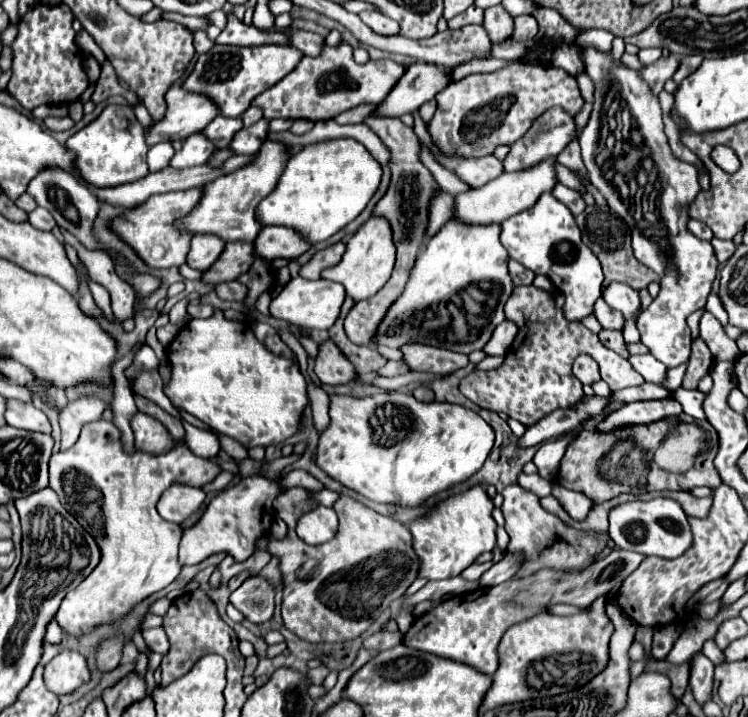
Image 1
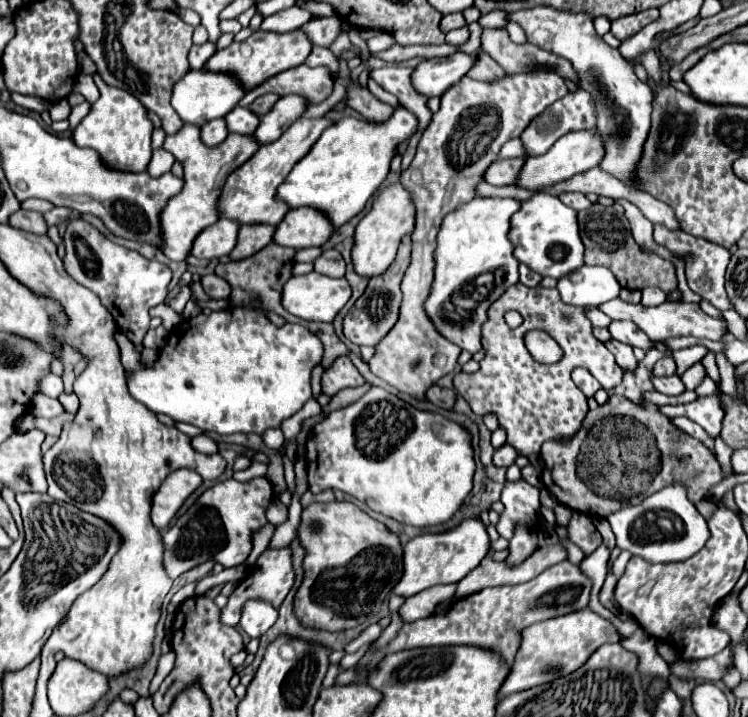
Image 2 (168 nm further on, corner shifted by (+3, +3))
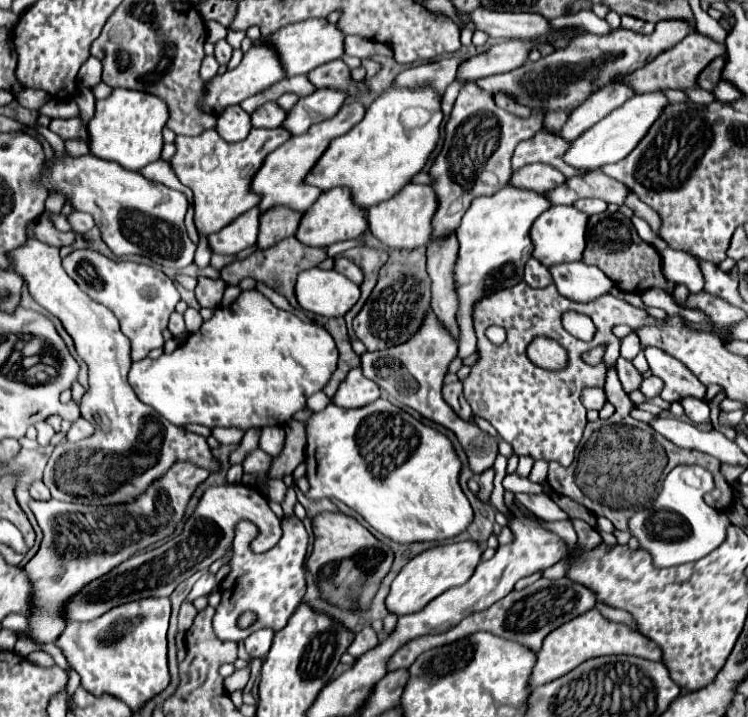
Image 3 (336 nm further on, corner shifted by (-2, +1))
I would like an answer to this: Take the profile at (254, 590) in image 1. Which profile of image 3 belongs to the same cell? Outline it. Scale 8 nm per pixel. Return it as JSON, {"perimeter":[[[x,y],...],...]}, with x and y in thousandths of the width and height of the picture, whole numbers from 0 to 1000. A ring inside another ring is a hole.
{"perimeter":[[[342,879],[340,884],[334,884],[334,890],[329,890],[326,895],[334,918],[353,918],[364,901],[364,887],[364,879]]]}

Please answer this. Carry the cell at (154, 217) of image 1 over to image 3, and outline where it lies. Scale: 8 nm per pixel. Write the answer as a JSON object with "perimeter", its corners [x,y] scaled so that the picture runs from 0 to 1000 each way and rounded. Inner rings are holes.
{"perimeter":[[[337,179],[332,192],[324,198],[297,198],[289,181],[275,181],[267,190],[235,190],[235,215],[227,229],[235,237],[241,254],[251,254],[251,262],[259,268],[259,312],[262,321],[273,329],[286,326],[316,307],[321,298],[332,296],[345,285],[345,273],[334,268],[334,251],[350,232],[356,215],[369,209],[388,192],[377,179]]]}

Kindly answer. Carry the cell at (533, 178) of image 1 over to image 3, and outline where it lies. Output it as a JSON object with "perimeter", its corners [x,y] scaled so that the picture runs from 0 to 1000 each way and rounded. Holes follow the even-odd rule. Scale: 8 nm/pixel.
{"perimeter":[[[882,128],[845,134],[834,148],[824,151],[818,159],[813,159],[810,165],[797,170],[789,181],[775,187],[762,201],[762,206],[754,212],[751,223],[759,232],[765,232],[767,237],[797,237],[797,234],[805,234],[810,229],[821,229],[821,226],[837,220],[850,206],[850,201],[861,192],[861,187],[874,173],[874,167],[882,162],[882,156],[890,145],[893,145],[893,139]]]}

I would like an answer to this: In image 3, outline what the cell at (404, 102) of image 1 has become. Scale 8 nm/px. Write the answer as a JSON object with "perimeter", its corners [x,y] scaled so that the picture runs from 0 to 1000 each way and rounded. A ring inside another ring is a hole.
{"perimeter":[[[676,56],[676,59],[660,61],[650,73],[623,81],[620,89],[612,95],[610,112],[628,114],[628,112],[687,98],[703,86],[706,70],[711,70],[714,61],[717,59],[709,59],[709,56]]]}

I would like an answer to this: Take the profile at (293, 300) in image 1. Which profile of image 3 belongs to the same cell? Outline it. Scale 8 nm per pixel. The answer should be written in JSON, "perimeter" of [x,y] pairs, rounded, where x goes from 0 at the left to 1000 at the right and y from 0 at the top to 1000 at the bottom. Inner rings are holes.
{"perimeter":[[[428,374],[398,382],[393,407],[404,432],[436,444],[460,441],[481,416],[481,402],[471,391]]]}

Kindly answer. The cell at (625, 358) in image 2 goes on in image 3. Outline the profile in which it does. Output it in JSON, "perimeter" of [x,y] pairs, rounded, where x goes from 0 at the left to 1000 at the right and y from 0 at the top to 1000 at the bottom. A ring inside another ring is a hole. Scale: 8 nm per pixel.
{"perimeter":[[[829,497],[826,505],[824,505],[824,519],[826,519],[826,527],[829,527],[829,533],[832,533],[832,538],[834,538],[837,547],[845,547],[845,544],[856,541],[858,522],[848,513],[848,508],[842,502],[837,502],[837,499]]]}

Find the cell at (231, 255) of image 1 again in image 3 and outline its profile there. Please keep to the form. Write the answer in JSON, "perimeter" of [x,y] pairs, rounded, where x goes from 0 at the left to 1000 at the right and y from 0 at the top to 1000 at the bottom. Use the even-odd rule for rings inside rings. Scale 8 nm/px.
{"perimeter":[[[369,287],[369,290],[358,293],[356,298],[350,298],[348,324],[345,324],[345,335],[342,335],[345,349],[356,349],[356,346],[366,343],[372,335],[393,329],[401,301],[404,301],[401,296],[390,296],[377,287]]]}

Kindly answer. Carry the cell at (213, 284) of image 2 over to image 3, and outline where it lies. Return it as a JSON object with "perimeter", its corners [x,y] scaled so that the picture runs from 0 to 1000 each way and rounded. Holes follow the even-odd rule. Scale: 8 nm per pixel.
{"perimeter":[[[267,385],[267,388],[265,388],[265,399],[262,399],[262,416],[265,416],[267,427],[291,430],[299,404],[302,404],[302,396],[299,396],[294,388],[283,391],[283,388]]]}

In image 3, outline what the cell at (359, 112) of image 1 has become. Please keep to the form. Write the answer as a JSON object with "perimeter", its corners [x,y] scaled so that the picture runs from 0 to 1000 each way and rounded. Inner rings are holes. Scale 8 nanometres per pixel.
{"perimeter":[[[706,229],[706,232],[698,232],[695,237],[687,237],[679,257],[695,265],[714,265],[725,271],[730,265],[749,259],[754,251],[757,245],[733,229]]]}

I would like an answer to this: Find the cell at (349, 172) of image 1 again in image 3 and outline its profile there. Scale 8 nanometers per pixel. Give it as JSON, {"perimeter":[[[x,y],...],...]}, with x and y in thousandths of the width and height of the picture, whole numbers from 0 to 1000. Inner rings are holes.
{"perimeter":[[[521,120],[511,128],[487,165],[463,187],[447,192],[436,206],[436,215],[422,226],[420,237],[409,245],[409,257],[425,259],[430,268],[441,262],[465,262],[473,273],[473,285],[484,293],[524,276],[548,248],[561,240],[583,206],[591,173],[588,137],[575,123],[559,126],[532,126]],[[551,151],[561,151],[572,156],[575,167],[556,179],[543,179],[535,167],[535,159]]]}

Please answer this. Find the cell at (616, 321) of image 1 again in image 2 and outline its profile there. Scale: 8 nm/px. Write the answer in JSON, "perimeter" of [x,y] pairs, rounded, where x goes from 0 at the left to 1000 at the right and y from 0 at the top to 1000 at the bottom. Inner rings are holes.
{"perimeter":[[[820,446],[817,455],[814,455],[814,463],[820,466],[822,474],[833,477],[833,480],[841,480],[846,485],[857,485],[860,491],[868,491],[876,485],[876,480],[870,477],[870,471],[854,460],[846,449],[830,449],[830,446]]]}

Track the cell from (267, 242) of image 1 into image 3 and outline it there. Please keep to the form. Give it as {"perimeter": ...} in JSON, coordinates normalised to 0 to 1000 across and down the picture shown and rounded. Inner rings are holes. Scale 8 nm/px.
{"perimeter":[[[444,262],[439,268],[433,268],[414,293],[409,293],[404,298],[404,307],[398,312],[396,321],[396,332],[409,340],[409,343],[441,343],[449,338],[460,338],[460,335],[473,335],[481,332],[484,324],[489,321],[492,310],[487,301],[487,293],[481,293],[471,276],[468,276],[468,265],[465,262]]]}

